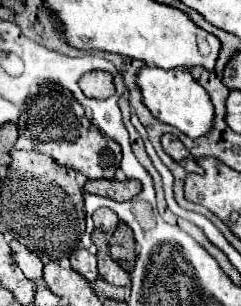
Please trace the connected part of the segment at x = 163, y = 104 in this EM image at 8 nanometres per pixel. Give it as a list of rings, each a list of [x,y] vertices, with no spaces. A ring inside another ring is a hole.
[[[146,65],[138,71],[136,85],[140,87],[142,103],[162,123],[168,123],[168,125],[180,129],[182,133],[186,133],[192,139],[202,137],[202,135],[206,135],[206,131],[210,131],[212,119],[214,119],[214,107],[210,103],[210,97],[204,91],[204,87],[200,87],[194,81],[194,77],[190,75],[188,69],[176,67],[170,71],[162,71],[160,67]]]

